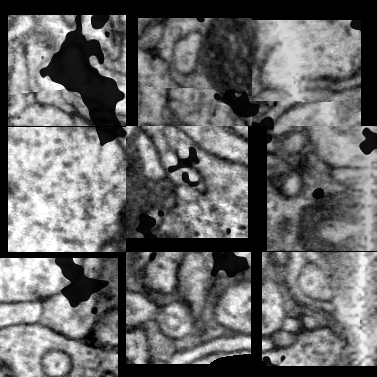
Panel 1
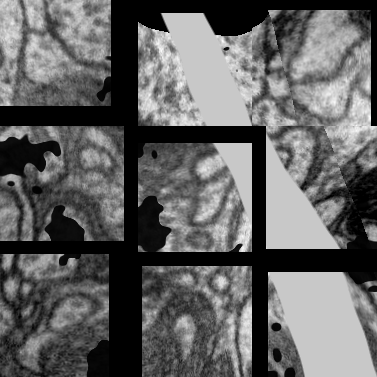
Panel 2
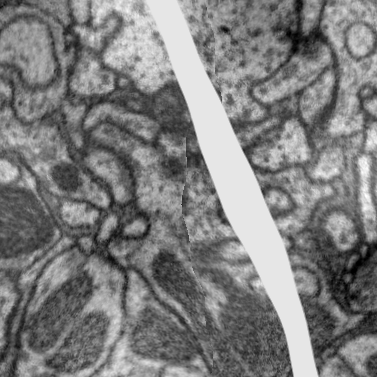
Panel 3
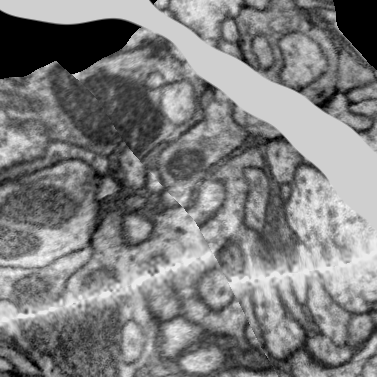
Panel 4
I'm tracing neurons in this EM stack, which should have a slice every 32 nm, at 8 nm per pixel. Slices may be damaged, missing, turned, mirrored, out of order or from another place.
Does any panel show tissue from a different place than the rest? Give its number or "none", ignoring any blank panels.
none

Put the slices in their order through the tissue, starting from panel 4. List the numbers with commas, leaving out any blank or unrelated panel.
4, 3, 1, 2

